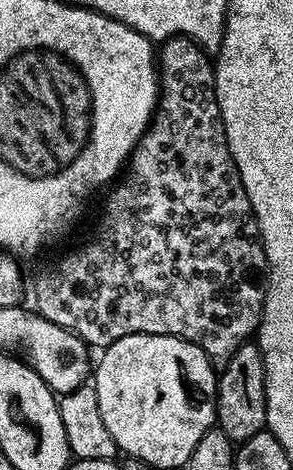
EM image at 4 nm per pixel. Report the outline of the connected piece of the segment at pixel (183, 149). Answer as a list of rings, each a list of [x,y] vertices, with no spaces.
[[[168,37],[166,41],[162,42],[157,53],[159,104],[155,116],[151,118],[150,126],[143,134],[143,138],[136,143],[125,166],[125,172],[110,186],[109,192],[111,194],[108,195],[107,202],[103,205],[103,214],[97,221],[92,237],[77,249],[63,256],[57,266],[51,271],[41,274],[36,281],[36,306],[34,305],[34,308],[39,316],[49,319],[51,323],[56,323],[58,326],[65,327],[66,330],[73,331],[91,347],[112,345],[113,342],[124,338],[125,335],[152,333],[166,337],[180,337],[183,341],[193,343],[197,347],[201,347],[201,351],[205,351],[205,355],[211,358],[212,362],[220,363],[219,361],[228,360],[227,366],[221,369],[217,377],[215,415],[218,428],[223,429],[231,441],[238,443],[267,429],[263,356],[254,344],[243,345],[250,337],[252,340],[258,334],[259,324],[263,318],[263,298],[267,296],[267,256],[263,250],[263,243],[259,240],[259,224],[255,218],[253,207],[249,203],[249,195],[241,183],[241,175],[238,167],[235,166],[231,149],[227,146],[227,133],[223,130],[223,120],[215,94],[215,65],[212,58],[210,61],[207,57],[210,57],[208,50],[203,49],[188,37]]]

